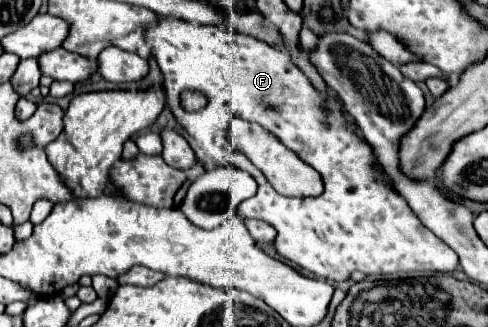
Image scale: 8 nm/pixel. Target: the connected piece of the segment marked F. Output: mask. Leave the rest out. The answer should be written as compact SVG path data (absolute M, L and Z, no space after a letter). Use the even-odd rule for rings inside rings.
M158 16L156 24L146 28L144 34L152 56L156 58L162 74L164 74L164 86L168 96L168 108L174 114L176 122L202 146L202 150L212 156L218 164L232 164L236 168L242 168L250 172L258 182L258 192L254 198L244 200L238 206L238 216L242 220L256 218L272 224L278 230L276 238L276 252L280 258L290 260L306 270L310 270L316 276L322 276L326 280L342 282L352 272L360 270L368 276L372 274L396 274L396 272L438 272L448 274L458 268L458 256L448 248L440 238L436 238L408 208L408 202L392 192L374 172L372 172L372 150L364 140L354 136L338 110L338 104L330 96L318 94L310 80L290 62L286 52L274 50L270 44L260 42L246 34L234 34L228 26L206 26L206 24L194 24L180 18L170 16ZM182 90L202 90L208 96L208 106L198 112L184 112L180 108L180 92ZM292 94L296 96L296 112L294 119L292 110L284 110L284 96ZM266 106L272 106L268 110ZM230 116L240 116L248 122L258 122L264 128L268 128L272 134L280 138L282 144L286 144L290 150L294 150L304 162L308 162L324 180L324 192L316 198L288 198L278 194L272 184L264 178L264 174L248 160L246 154L242 154L238 148L230 144L228 138L228 122Z

